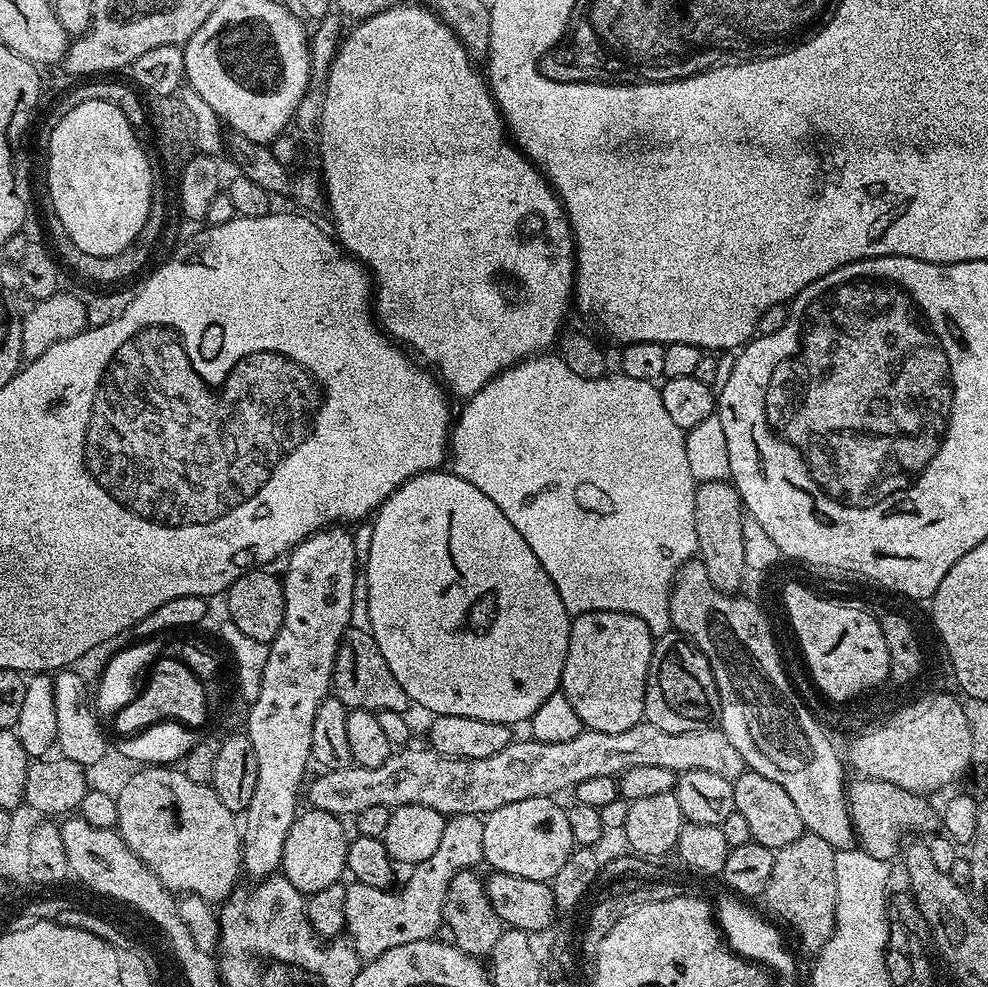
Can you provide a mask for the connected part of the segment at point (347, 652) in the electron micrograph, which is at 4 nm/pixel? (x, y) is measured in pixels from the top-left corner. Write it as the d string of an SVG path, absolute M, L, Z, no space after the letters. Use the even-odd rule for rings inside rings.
M355 626L349 627L340 640L338 654L334 658L330 692L350 710L361 708L375 713L390 710L404 714L410 708L406 690L402 690L402 686L398 686L398 678L390 674L390 666L386 666L386 658L382 658L382 650L378 650L378 642L374 642L371 631Z

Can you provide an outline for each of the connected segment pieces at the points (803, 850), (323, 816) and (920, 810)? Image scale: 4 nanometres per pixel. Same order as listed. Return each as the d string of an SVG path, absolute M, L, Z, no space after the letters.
M805 831L790 846L775 849L773 869L762 893L762 901L776 916L792 924L800 944L812 954L830 942L836 925L836 887L834 886L834 854L837 849L818 838L813 832Z
M309 807L308 812L301 811L296 821L290 826L290 834L286 834L286 846L282 846L282 862L279 871L302 894L311 894L318 890L326 890L326 886L341 883L348 866L349 833L344 833L345 821L339 816L330 814L326 810Z
M856 778L846 788L848 813L852 819L855 843L874 858L888 862L901 849L900 832L924 832L932 834L938 828L938 812L932 809L931 799L921 793L902 790L894 782L882 782L867 778Z

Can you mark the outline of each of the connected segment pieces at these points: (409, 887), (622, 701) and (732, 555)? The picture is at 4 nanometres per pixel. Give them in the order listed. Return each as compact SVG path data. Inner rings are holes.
M480 816L449 817L436 850L425 861L413 865L401 892L367 886L353 880L345 885L345 929L349 941L363 961L373 960L396 946L433 939L439 933L437 930L443 925L444 904L450 880L457 873L469 871L483 861L483 829L484 821Z
M583 612L582 615L572 620L572 629L568 635L568 653L564 659L564 669L560 675L560 688L566 698L570 698L570 706L574 706L575 713L589 732L601 732L602 734L622 734L622 730L630 730L630 726L641 723L644 720L644 695L646 694L646 682L650 670L650 658L654 637L650 626L642 622L642 618L634 618L634 614L625 612Z
M728 480L697 483L694 504L694 528L697 531L699 559L716 589L725 594L737 593L746 577L745 555L742 549L742 526L746 512L735 487Z

